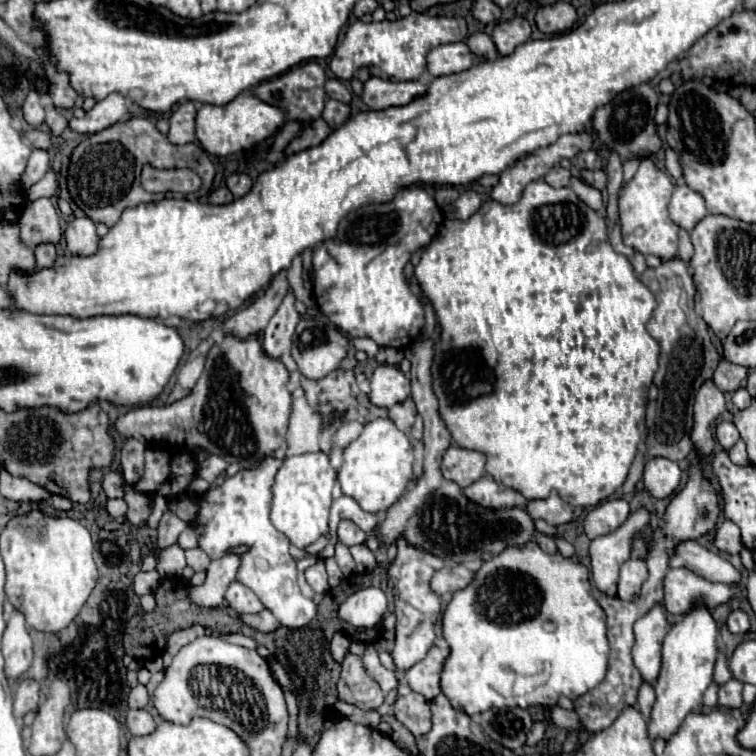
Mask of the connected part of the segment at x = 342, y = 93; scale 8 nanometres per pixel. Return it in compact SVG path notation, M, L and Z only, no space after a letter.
M330 78L326 80L326 94L334 100L340 100L340 102L350 102L352 100L352 92L338 80L338 78Z

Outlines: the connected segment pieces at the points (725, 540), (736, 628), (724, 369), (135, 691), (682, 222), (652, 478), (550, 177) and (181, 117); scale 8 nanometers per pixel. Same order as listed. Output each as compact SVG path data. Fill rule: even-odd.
M724 522L716 530L716 540L714 544L728 552L728 554L738 554L742 550L742 540L740 540L740 528L734 522Z
M734 610L734 612L730 612L726 626L732 634L746 634L748 628L750 628L750 622L748 622L748 616L742 610Z
M722 358L712 378L714 378L716 386L718 386L722 392L734 392L734 390L738 390L738 388L744 384L746 374L748 374L746 368L738 366L738 364L732 364L730 360Z
M138 684L136 688L132 688L132 692L130 692L130 696L128 696L128 706L130 708L146 708L146 704L148 704L148 692L146 692L146 688L142 686L142 684Z
M676 186L670 206L668 206L670 220L676 222L686 232L692 232L692 228L708 214L704 206L704 198L690 190L688 186Z
M650 458L644 466L644 486L654 498L668 498L674 494L682 478L676 462L668 458Z
M560 164L552 166L548 170L548 174L544 176L544 180L550 184L550 186L568 186L568 180L570 180L570 172L566 168L562 168Z
M184 102L180 104L172 116L170 116L170 132L168 140L172 144L190 144L194 142L194 116L196 116L196 106L194 102Z

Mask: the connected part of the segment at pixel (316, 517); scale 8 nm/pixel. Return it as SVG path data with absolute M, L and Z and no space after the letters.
M324 452L300 454L284 458L272 484L270 520L290 538L298 548L306 548L328 532L328 514L332 506L332 488L336 482L336 470L330 466L330 458Z

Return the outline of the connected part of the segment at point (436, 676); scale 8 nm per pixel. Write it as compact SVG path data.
M432 646L424 660L406 670L406 674L400 678L400 684L406 684L414 692L422 694L426 700L432 700L434 696L440 694L440 672L446 658L448 650Z

